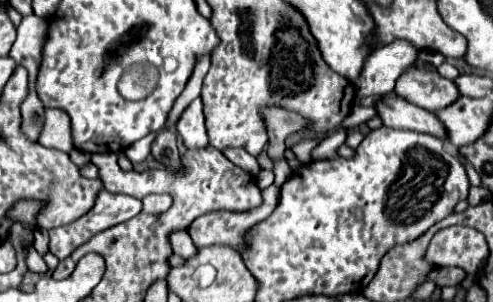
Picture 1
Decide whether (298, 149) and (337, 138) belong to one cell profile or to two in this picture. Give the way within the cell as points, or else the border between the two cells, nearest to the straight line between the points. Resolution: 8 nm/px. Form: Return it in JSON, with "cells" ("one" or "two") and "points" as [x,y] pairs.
{"cells":"two","points":[[311,162],[312,149],[314,149],[314,147],[316,147],[316,145],[318,145],[320,141],[322,141],[322,136]]}

